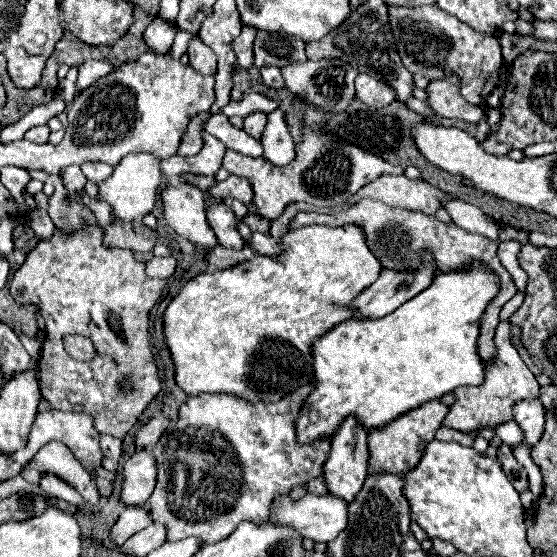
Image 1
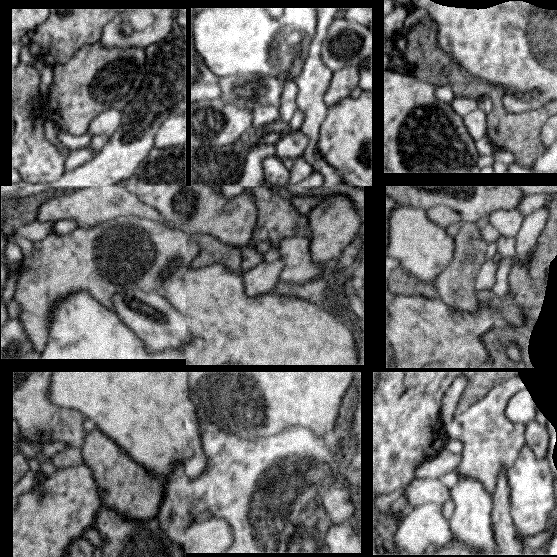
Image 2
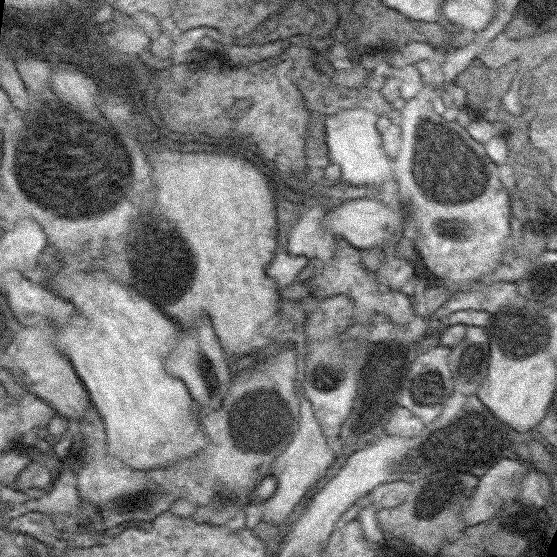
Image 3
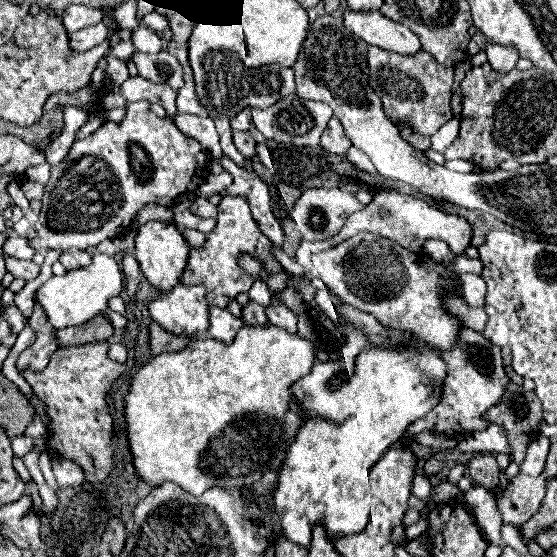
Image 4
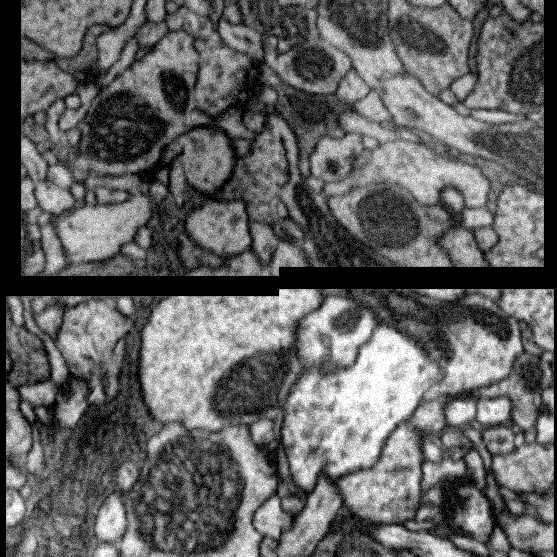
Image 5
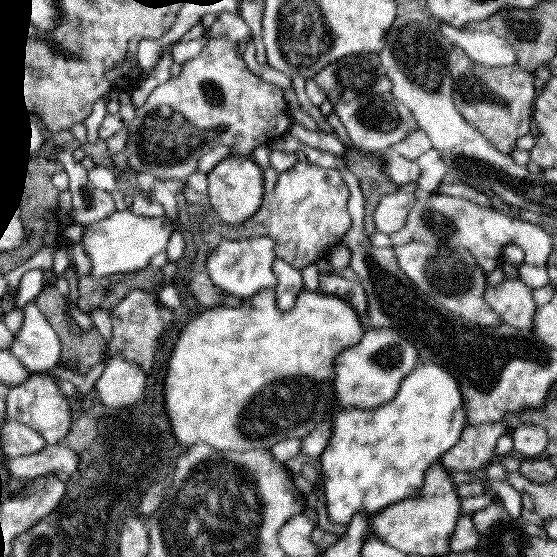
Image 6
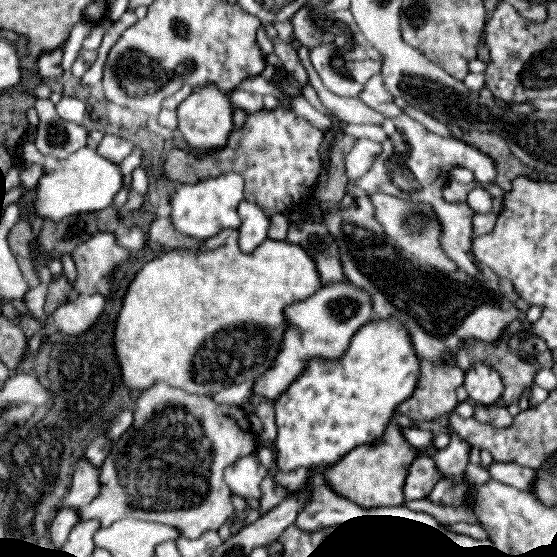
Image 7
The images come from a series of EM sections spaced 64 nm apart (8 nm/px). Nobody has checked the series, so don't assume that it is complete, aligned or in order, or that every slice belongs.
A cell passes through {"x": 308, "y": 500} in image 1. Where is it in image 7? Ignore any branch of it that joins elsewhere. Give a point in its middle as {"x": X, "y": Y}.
{"x": 243, "y": 478}

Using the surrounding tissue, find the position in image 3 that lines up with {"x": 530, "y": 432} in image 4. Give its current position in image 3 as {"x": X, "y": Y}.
{"x": 63, "y": 529}

